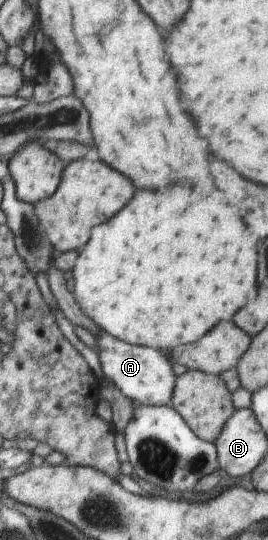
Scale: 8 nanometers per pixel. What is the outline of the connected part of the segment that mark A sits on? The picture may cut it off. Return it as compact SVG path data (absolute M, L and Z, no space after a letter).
M101 330L93 336L98 345L98 356L105 378L113 381L125 396L139 405L171 405L177 377L171 368L172 357L159 349L132 345Z

